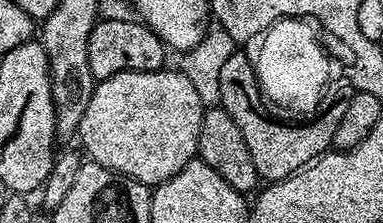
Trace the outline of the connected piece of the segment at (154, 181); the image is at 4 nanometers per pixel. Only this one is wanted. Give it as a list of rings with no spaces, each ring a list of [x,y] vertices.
[[[160,71],[157,73],[118,73],[96,84],[93,95],[89,99],[89,107],[85,107],[85,115],[81,115],[81,123],[79,124],[79,132],[77,134],[77,141],[83,144],[84,150],[82,149],[82,152],[86,154],[90,160],[95,161],[101,167],[112,169],[115,173],[124,173],[126,177],[132,177],[134,181],[140,181],[142,185],[148,187],[154,187],[162,183],[162,181],[168,181],[173,175],[177,175],[177,171],[184,169],[190,161],[196,160],[199,152],[201,119],[203,118],[205,106],[201,103],[201,99],[197,99],[197,91],[193,91],[193,83],[189,83],[189,79],[185,79],[185,75],[182,71],[175,71],[175,73],[167,72],[168,71]]]

